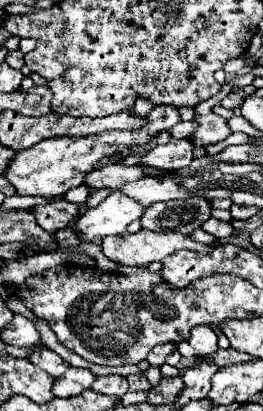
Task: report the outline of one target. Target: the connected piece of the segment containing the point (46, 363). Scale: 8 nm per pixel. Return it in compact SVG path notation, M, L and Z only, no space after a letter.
M37 349L31 357L29 357L29 361L33 363L33 365L37 365L37 367L41 367L43 371L47 371L51 377L63 377L63 373L69 369L69 363L65 363L55 351L51 351L51 349Z

